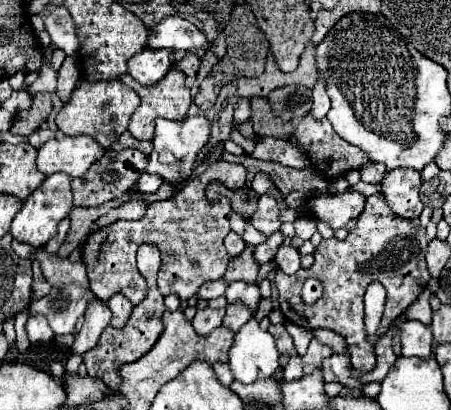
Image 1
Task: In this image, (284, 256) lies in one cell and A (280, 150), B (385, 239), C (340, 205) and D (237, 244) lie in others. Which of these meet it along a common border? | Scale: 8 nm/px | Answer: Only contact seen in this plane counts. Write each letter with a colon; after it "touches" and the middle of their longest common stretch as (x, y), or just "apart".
A: apart
B: touches (287, 273)
C: apart
D: apart

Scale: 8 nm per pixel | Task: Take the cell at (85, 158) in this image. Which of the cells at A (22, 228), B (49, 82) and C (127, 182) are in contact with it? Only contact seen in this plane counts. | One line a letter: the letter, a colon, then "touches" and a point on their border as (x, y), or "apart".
A: touches (61, 172)
B: apart
C: touches (89, 167)

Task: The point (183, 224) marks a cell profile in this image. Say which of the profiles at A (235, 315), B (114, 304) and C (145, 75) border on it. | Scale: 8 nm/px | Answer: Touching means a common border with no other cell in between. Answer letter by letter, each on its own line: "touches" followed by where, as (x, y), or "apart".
A: apart
B: touches (122, 295)
C: apart

